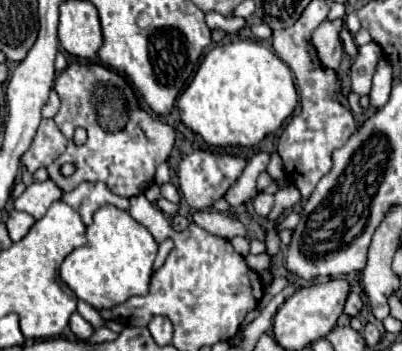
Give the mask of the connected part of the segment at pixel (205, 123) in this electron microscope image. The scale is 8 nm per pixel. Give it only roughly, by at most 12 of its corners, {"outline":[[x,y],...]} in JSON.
{"outline":[[261,42],[217,44],[179,96],[207,144],[251,148],[297,106]]}

